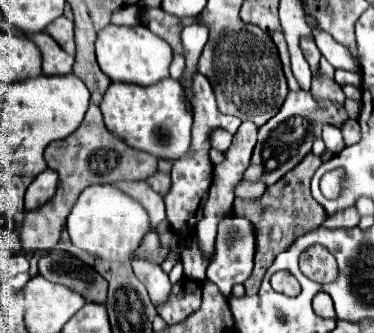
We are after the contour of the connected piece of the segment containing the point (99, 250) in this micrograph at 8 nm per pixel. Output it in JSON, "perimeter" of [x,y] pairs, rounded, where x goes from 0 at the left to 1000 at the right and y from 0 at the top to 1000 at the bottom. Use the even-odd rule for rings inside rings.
{"perimeter":[[[291,553],[227,565],[179,655],[179,697],[190,709],[190,727],[243,769],[291,787],[345,781],[398,691],[404,667],[388,625],[366,601]]]}

